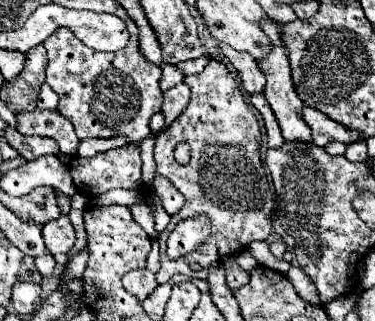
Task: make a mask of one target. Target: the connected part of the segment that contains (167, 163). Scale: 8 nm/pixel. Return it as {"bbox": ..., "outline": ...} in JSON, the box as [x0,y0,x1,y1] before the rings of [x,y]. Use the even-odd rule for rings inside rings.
{"bbox":[156,59,276,285],"outline":[[[210,59],[202,73],[184,79],[184,83],[190,85],[192,97],[178,121],[174,121],[170,129],[164,129],[156,137],[156,173],[170,179],[186,197],[186,205],[178,215],[172,217],[170,223],[180,223],[186,217],[206,213],[212,221],[212,237],[190,255],[178,261],[170,261],[164,253],[166,239],[172,231],[172,225],[168,225],[158,237],[162,267],[156,273],[156,279],[160,285],[168,283],[176,273],[206,279],[210,265],[224,263],[228,257],[236,257],[234,253],[244,251],[254,239],[268,239],[276,207],[274,193],[270,191],[260,157],[262,127],[256,119],[256,113],[246,103],[232,71],[222,61]],[[178,143],[190,145],[192,159],[188,165],[174,161],[174,147]],[[192,263],[198,263],[200,267],[192,267]]]}

